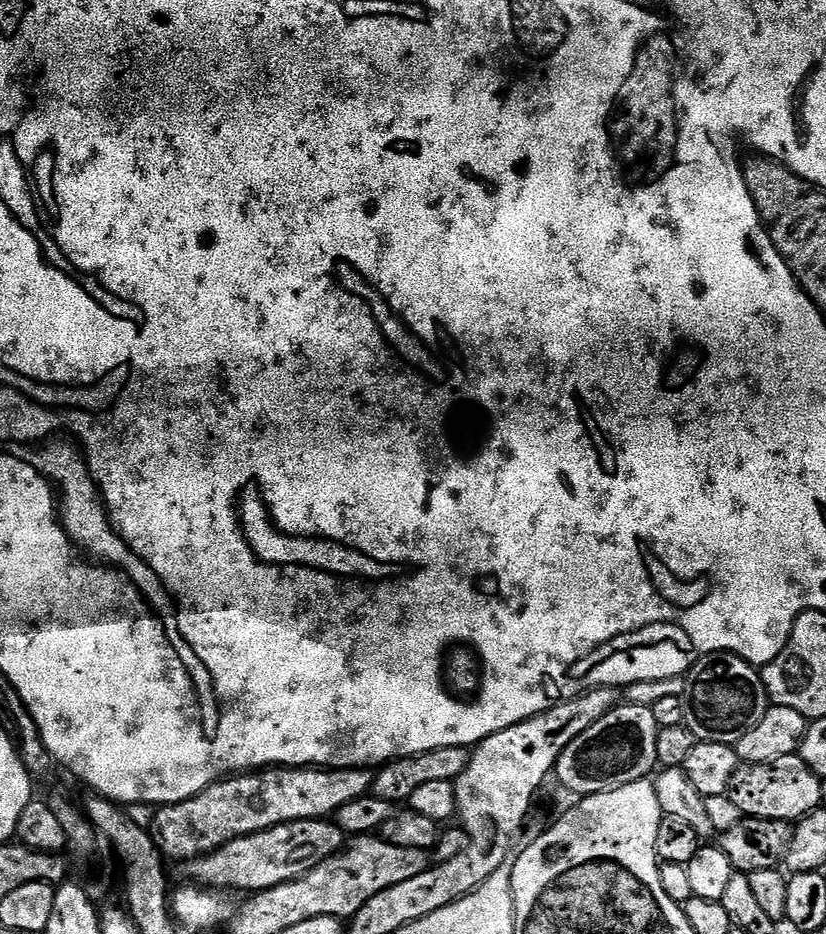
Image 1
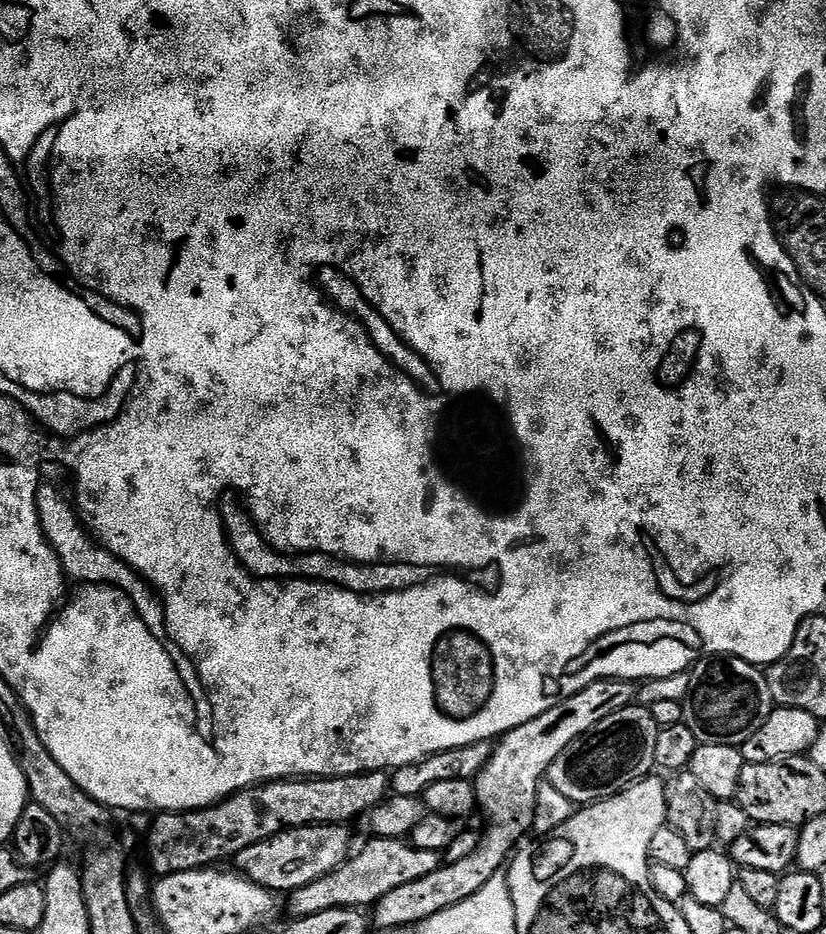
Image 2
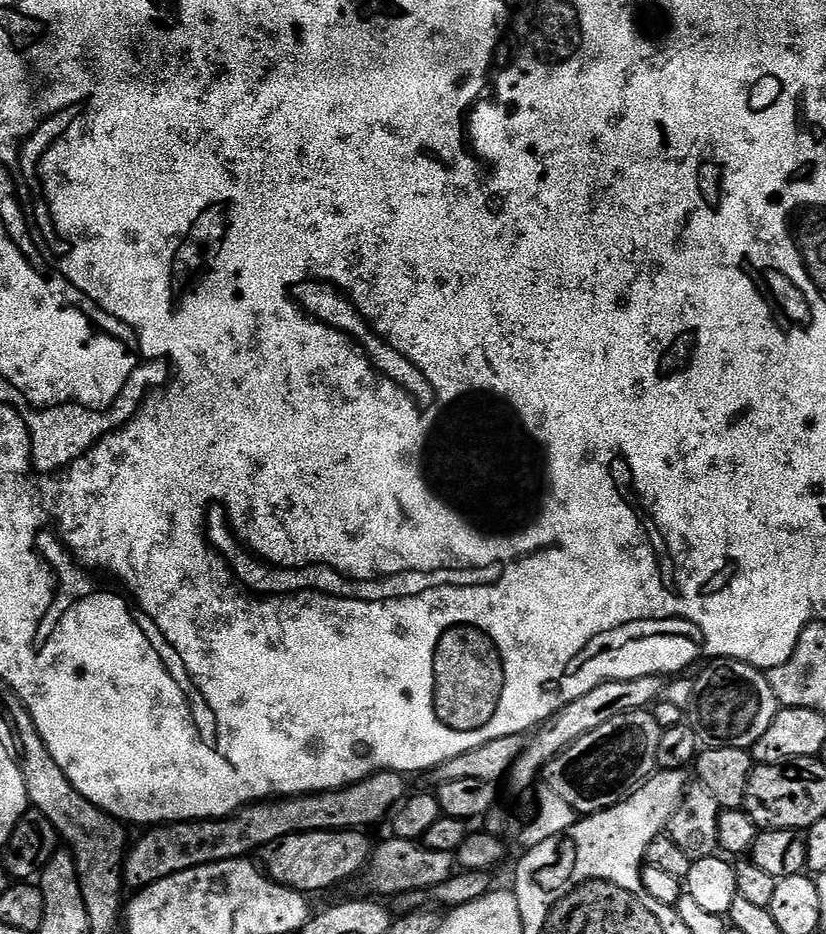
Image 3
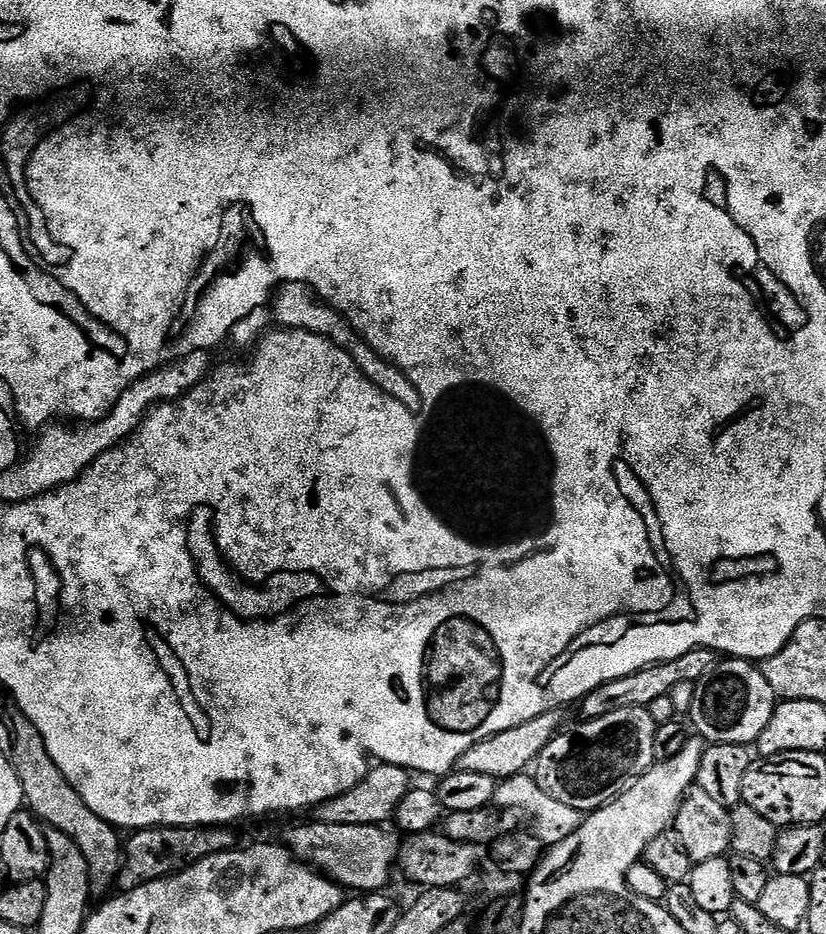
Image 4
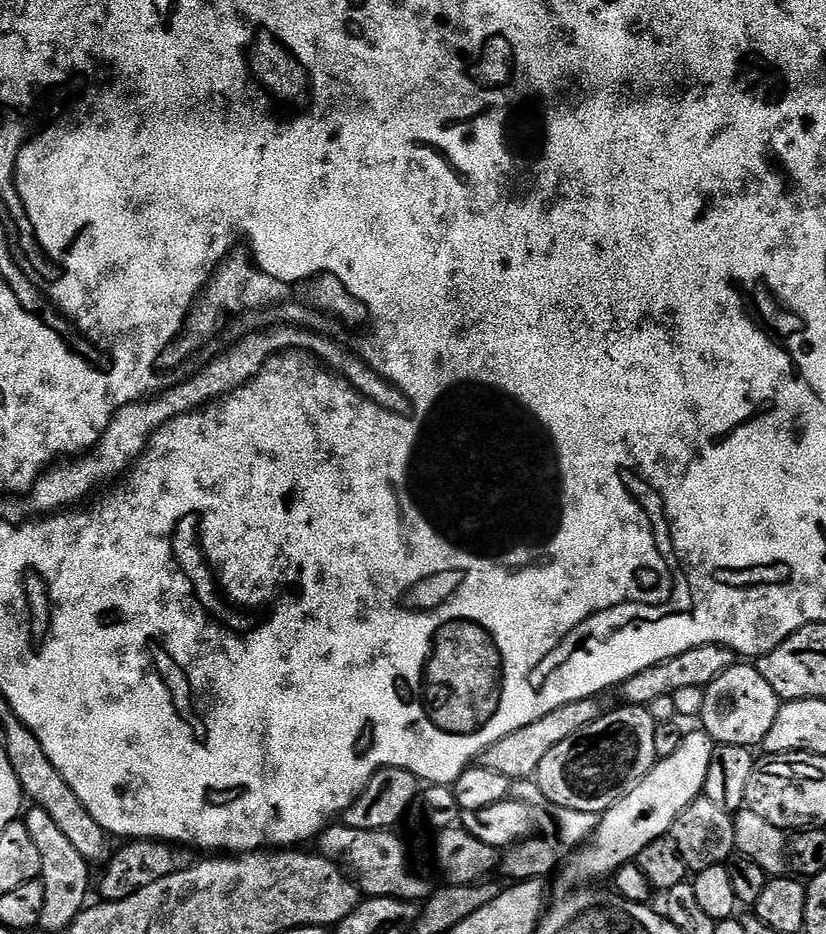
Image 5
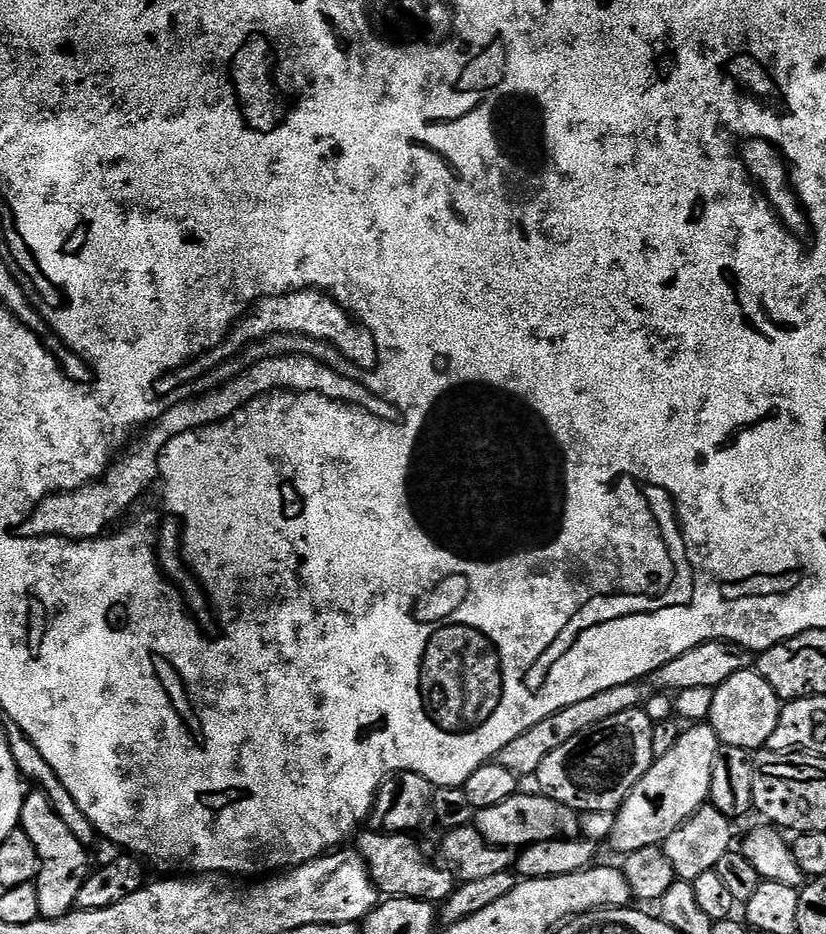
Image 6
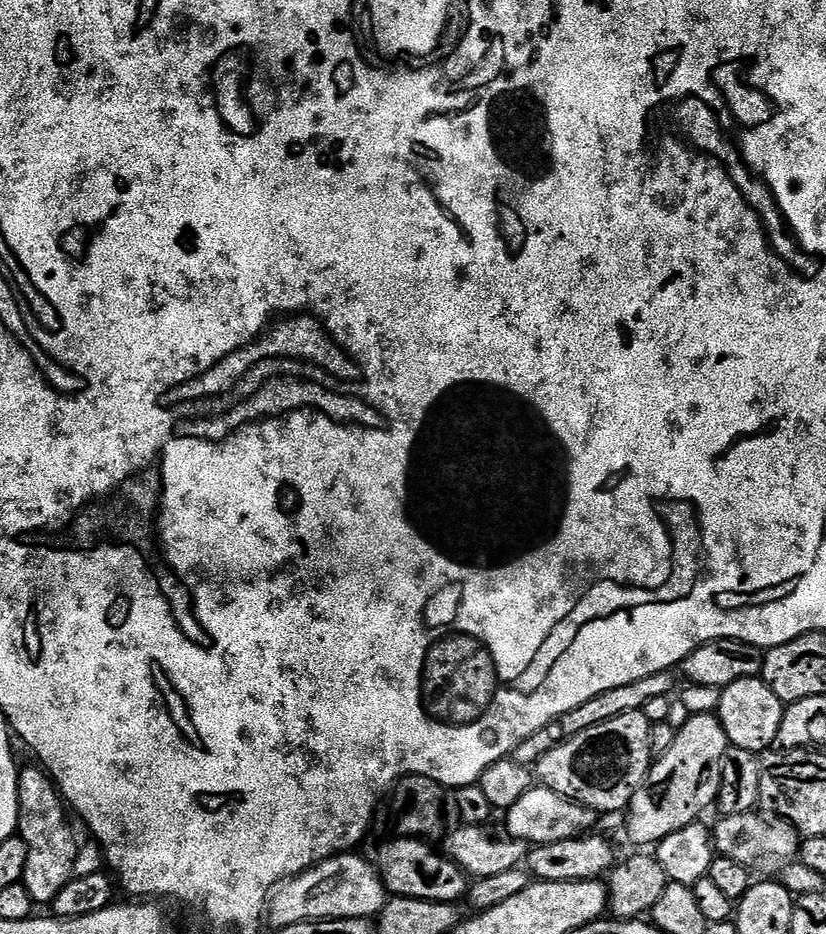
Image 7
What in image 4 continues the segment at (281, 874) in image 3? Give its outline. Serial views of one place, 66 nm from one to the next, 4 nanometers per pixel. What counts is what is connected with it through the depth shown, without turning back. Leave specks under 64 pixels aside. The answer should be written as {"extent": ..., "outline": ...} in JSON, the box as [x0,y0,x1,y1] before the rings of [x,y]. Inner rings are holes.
{"extent":[286,822,398,894],"outline":[[[319,822],[300,824],[288,832],[286,847],[301,864],[311,866],[335,884],[356,894],[380,894],[394,876],[398,844],[379,824],[370,826],[330,826]]]}

